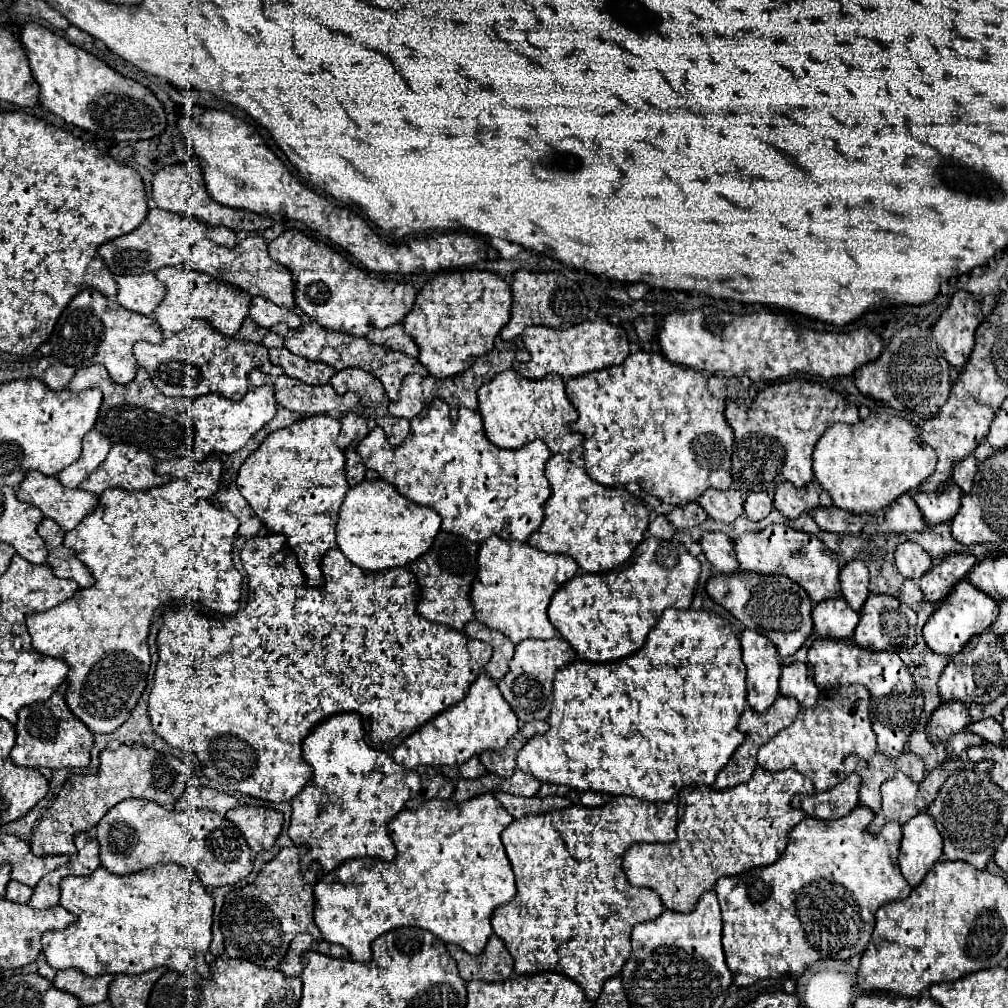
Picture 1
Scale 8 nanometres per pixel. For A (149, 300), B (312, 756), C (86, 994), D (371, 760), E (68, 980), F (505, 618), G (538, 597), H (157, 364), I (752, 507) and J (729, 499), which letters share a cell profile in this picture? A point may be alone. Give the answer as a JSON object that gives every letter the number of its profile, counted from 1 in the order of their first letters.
{"A":1,"B":2,"C":3,"D":2,"E":3,"F":4,"G":4,"H":5,"I":6,"J":7}

